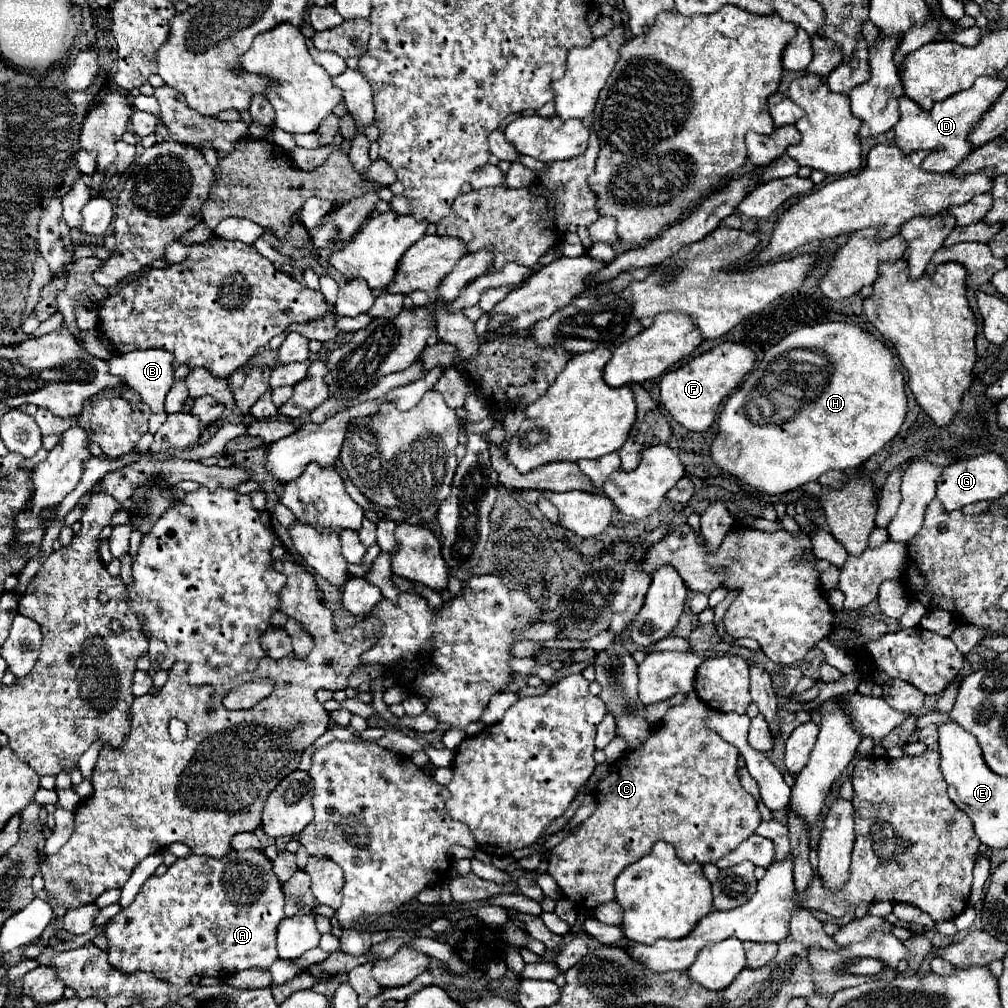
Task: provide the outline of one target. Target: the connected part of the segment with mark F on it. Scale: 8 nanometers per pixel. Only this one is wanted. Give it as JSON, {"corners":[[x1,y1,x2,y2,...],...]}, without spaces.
{"corners":[[725,341,717,345,715,349,683,363,679,369,665,373,665,377,659,383,659,399,661,405,671,413,675,421,679,421,685,429,689,431,707,431,719,411,721,401,739,385,739,381,753,369,755,365,755,351,739,345]]}

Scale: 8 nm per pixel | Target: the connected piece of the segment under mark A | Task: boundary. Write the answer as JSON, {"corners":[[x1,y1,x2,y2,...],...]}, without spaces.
{"corners":[[231,851,221,859,189,855,185,859,177,859,165,875,149,877,135,901,105,925,103,935,109,941,107,959,125,975,149,971,175,987,187,985,191,977,223,979,251,967,267,969,277,959,275,933,281,917,285,917,281,883,277,881,271,861,263,851]]}

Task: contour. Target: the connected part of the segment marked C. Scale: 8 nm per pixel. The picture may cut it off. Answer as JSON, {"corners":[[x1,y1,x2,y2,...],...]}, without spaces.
{"corners":[[697,693,685,695,685,701,683,701,681,705,671,707,671,709,667,711,667,715,663,717,661,725,659,725,655,731,651,731,651,735,643,741,643,745,637,747,637,749,627,751,627,753,621,757,621,761,615,761,613,767,607,771,607,775,597,783,597,787,595,787,597,809,593,811,593,815,587,817,579,827,575,827,575,829,569,833,569,837,565,837,559,845,555,845,555,847,551,849,547,873,557,881,557,885,559,885,559,889,561,889,561,893,563,893,565,899,573,901,575,905,585,905,585,907,589,907,589,909,593,909,593,907,597,907,597,905,601,905,601,903,605,903,605,901,613,901,613,899,615,899,615,889,613,889,615,877,617,877,627,865,631,865,631,863,639,861,641,857,645,857,647,853,651,853,651,849,653,849,653,845,655,845,657,841,667,841,667,843,671,843,671,845,675,845,679,859,685,861,685,863,693,863,693,861,695,861,695,863,707,865,707,863,717,863,725,853,733,851,741,841,745,841,749,835,755,833,757,825,761,823,761,815,759,815,759,809,757,809,757,801,741,787,741,783,739,783,739,779,737,779,737,757,739,757,739,751,737,751,735,745,723,741,711,727,705,725,705,717,709,715,709,711,711,711,711,707,705,705,705,703,697,697]]}

